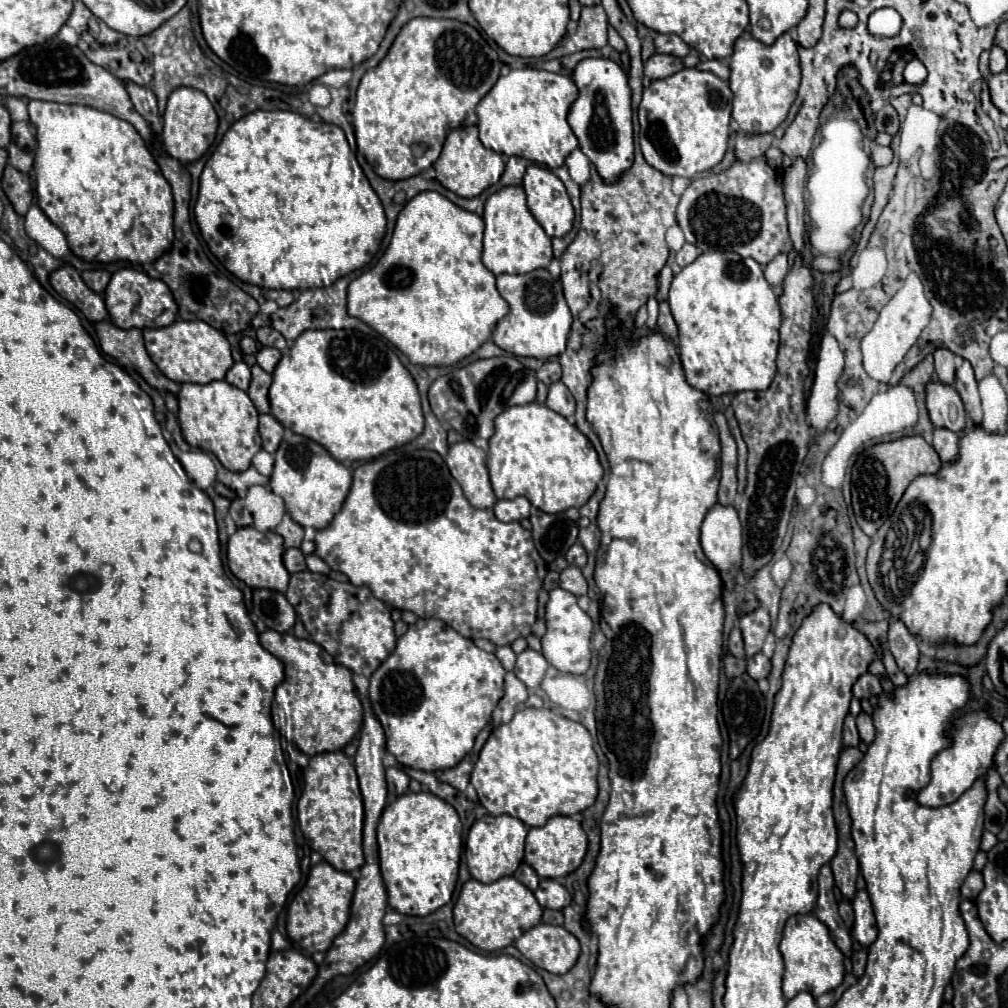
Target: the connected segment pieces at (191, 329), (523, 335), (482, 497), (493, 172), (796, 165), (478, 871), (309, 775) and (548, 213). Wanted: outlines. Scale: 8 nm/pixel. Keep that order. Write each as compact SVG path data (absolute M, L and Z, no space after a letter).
M176 320L172 326L166 326L160 330L144 330L144 342L158 370L166 378L178 384L184 384L184 382L210 384L214 380L224 380L226 372L234 366L230 342L226 340L226 336L200 320L196 322Z
M538 268L528 274L500 274L496 276L500 296L510 304L510 312L498 320L492 340L496 346L514 356L554 358L566 350L572 316L562 294L562 284L548 270Z
M456 442L446 456L452 478L462 486L464 496L474 508L492 508L496 504L494 490L490 486L486 452L472 442Z
M464 126L464 128L456 128L448 134L442 154L434 164L436 170L436 180L452 190L454 194L462 196L462 198L474 198L478 194L482 194L488 186L496 184L504 172L504 162L502 158L494 152L482 146L480 138L478 138L478 128L476 126Z
M794 158L784 170L784 198L788 208L790 240L796 250L804 246L804 186L808 178L808 164L804 158Z
M486 814L484 818L476 820L468 832L466 838L466 864L468 870L472 874L472 878L476 878L478 882L496 882L502 876L510 876L516 872L516 868L520 866L522 858L524 858L524 840L526 840L528 828L512 816L490 816Z
M328 752L310 758L310 766L304 772L304 790L298 800L298 824L302 834L330 866L340 872L352 872L364 866L362 854L362 826L364 804L358 786L358 776L350 758L344 752Z
M532 164L524 174L524 192L528 196L528 210L544 228L546 236L562 238L574 224L574 208L564 184L550 168Z

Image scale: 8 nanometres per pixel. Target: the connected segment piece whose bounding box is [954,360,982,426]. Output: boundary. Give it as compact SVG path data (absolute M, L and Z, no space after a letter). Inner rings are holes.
M962 362L962 366L956 370L956 382L954 388L958 390L964 408L968 412L968 418L974 426L982 424L982 408L980 408L980 396L978 396L978 384L974 380L974 370L970 362Z

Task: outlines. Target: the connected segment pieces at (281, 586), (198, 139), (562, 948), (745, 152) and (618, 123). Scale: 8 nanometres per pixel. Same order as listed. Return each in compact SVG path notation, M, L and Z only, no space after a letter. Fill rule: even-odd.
M238 528L228 540L228 568L250 588L268 588L276 592L286 592L290 572L282 562L282 536L276 532L258 532L256 528Z
M178 88L170 94L164 112L164 132L162 132L164 150L168 152L168 156L180 160L182 164L196 162L212 146L216 130L218 130L218 116L204 92L194 88Z
M538 924L526 930L514 946L534 962L534 966L552 974L566 974L580 954L578 940L562 926L550 924Z
M736 134L736 142L734 142L734 156L740 162L750 162L754 158L764 156L764 152L772 146L774 136L772 134L760 134L756 138L748 138L744 134Z
M586 58L574 68L572 80L578 86L578 98L570 108L568 124L580 142L580 150L598 168L604 182L614 182L620 170L632 164L632 108L628 76L616 62L608 58Z

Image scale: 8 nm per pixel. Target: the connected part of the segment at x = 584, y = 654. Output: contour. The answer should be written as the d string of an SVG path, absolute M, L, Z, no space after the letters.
M562 588L550 590L550 600L546 604L546 634L542 638L542 654L544 658L566 674L584 674L590 668L590 640L592 640L592 620L580 610L576 604L576 596L568 594Z

